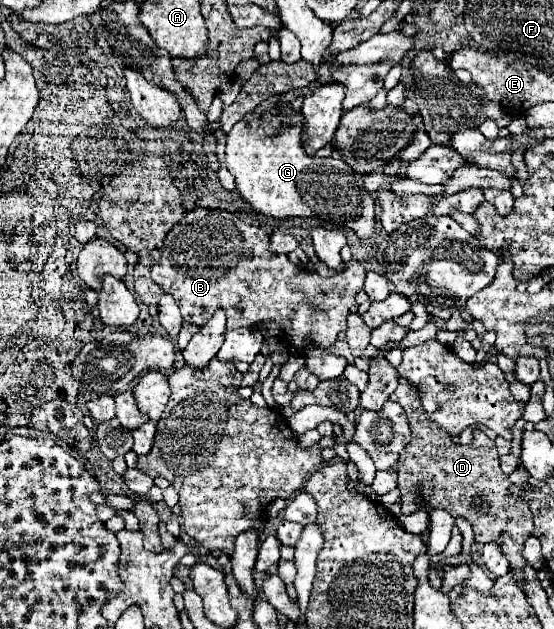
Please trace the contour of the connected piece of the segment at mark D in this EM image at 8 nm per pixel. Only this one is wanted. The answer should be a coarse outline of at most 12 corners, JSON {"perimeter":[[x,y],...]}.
{"perimeter":[[408,380],[390,400],[412,440],[396,462],[402,514],[440,508],[498,540],[522,586],[526,500],[494,440],[454,444]]}

